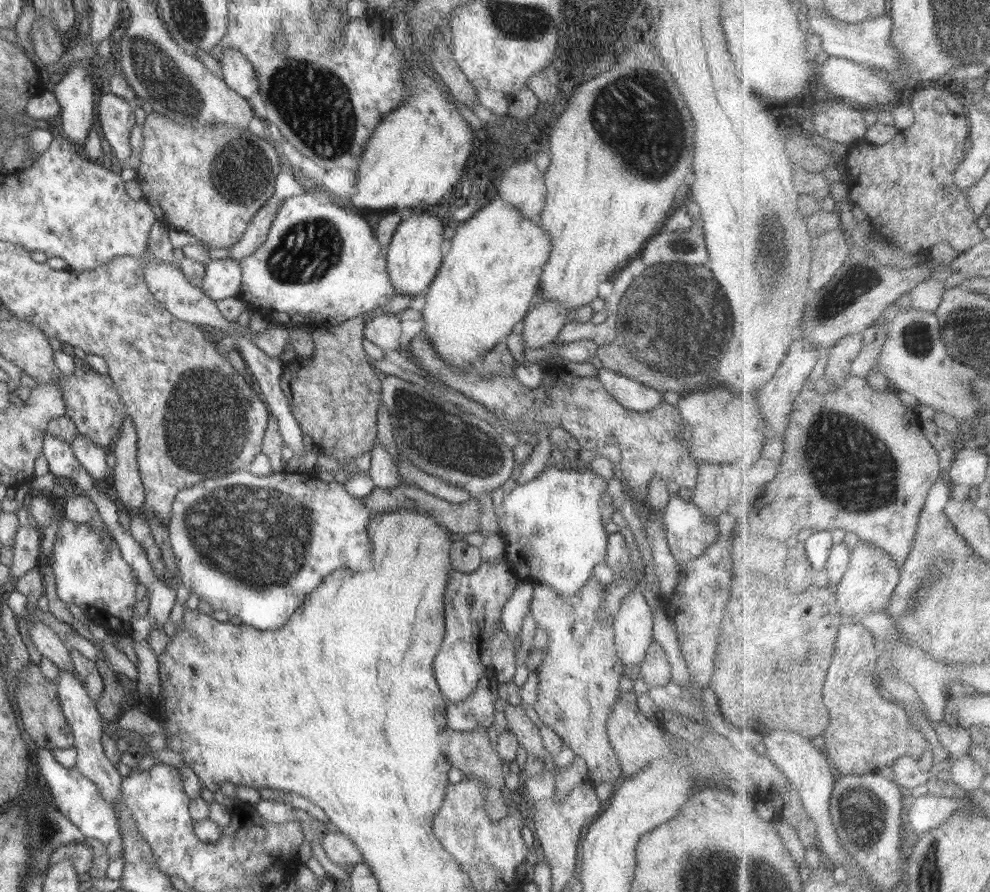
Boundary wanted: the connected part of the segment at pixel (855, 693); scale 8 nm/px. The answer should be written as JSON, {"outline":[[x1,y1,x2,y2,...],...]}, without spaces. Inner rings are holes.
{"outline":[[862,624,842,626,838,652,830,670,826,698,832,713,832,725,824,737,826,752,840,772,839,776,878,772,896,764,898,758,910,755,921,757,931,752,932,744,925,732,920,732,910,716,896,700,884,698,876,686,874,672,880,660,874,632]]}

